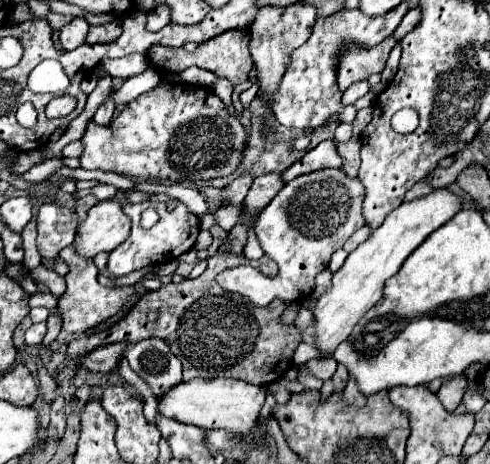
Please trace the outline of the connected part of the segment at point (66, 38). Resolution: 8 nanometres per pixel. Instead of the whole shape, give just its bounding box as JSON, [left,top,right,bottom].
[60,17,90,51]

